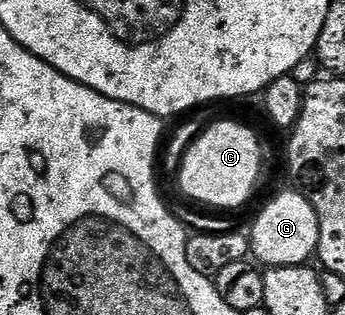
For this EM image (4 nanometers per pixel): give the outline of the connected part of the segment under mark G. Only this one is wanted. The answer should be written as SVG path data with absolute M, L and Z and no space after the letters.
M299 192L280 194L273 202L264 206L264 211L256 218L250 229L250 250L257 263L265 267L302 266L308 257L316 254L318 244L318 215L308 203L308 199Z

